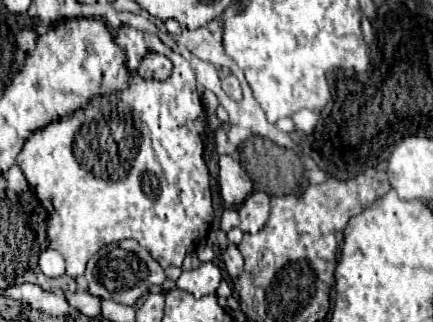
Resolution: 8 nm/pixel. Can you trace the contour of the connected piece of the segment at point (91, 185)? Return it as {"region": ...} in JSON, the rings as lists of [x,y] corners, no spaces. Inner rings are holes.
{"region":[[[120,26],[116,42],[126,50],[128,70],[132,70],[128,90],[116,92],[108,98],[98,98],[82,112],[72,114],[72,118],[38,130],[32,138],[28,138],[16,160],[40,204],[48,210],[48,248],[64,256],[66,276],[70,278],[82,276],[86,262],[102,246],[126,238],[138,240],[162,268],[182,266],[184,256],[192,252],[200,238],[206,236],[214,218],[208,168],[204,164],[204,146],[200,136],[206,128],[206,112],[190,64],[180,54],[174,54],[168,46],[164,46],[156,36],[142,34],[130,26]],[[150,52],[164,54],[172,62],[172,74],[162,82],[146,82],[136,76],[136,66]]]}

